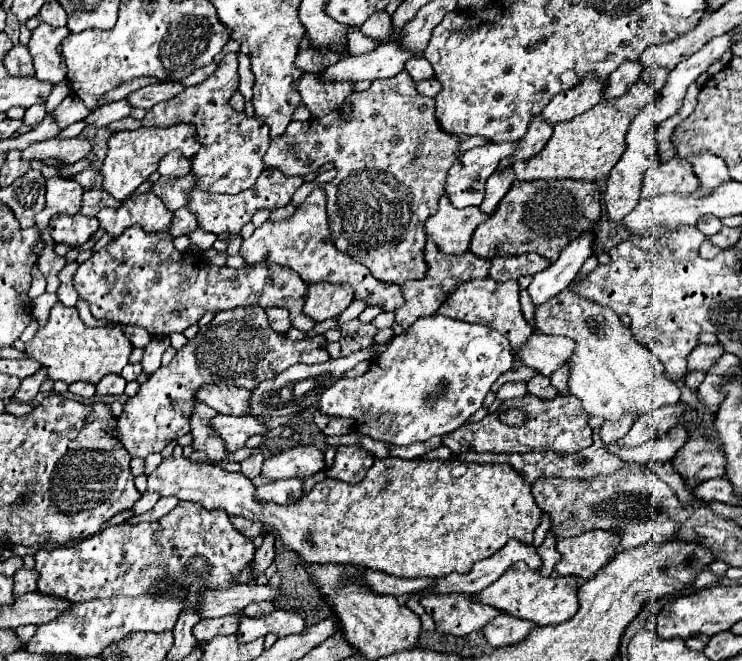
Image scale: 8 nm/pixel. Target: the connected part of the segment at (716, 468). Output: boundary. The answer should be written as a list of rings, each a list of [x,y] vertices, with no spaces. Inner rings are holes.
[[[700,430],[690,434],[688,442],[674,456],[674,468],[680,476],[686,478],[690,490],[700,480],[724,476],[724,466],[726,456],[718,442],[704,438]]]

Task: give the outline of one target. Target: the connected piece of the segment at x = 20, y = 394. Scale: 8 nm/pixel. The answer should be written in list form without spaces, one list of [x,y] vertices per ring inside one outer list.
[[[40,368],[34,376],[28,376],[28,378],[22,380],[22,384],[20,384],[18,392],[14,394],[14,398],[20,400],[20,402],[30,402],[38,394],[42,382],[46,382],[46,380],[48,380],[48,374],[44,372],[44,368]]]

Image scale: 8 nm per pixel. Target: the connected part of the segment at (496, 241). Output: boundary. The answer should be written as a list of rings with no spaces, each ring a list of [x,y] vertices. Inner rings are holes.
[[[514,180],[508,194],[498,204],[498,210],[476,228],[470,250],[480,258],[516,256],[536,252],[550,262],[556,262],[562,248],[578,238],[582,232],[592,230],[600,218],[600,192],[594,182],[578,180]]]

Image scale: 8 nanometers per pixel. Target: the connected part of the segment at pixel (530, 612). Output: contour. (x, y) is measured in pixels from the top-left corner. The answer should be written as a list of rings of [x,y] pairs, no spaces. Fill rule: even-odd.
[[[516,562],[504,572],[504,576],[500,576],[494,584],[476,594],[476,598],[484,604],[492,604],[498,610],[508,612],[510,616],[532,620],[540,626],[558,624],[570,620],[578,612],[578,576],[544,578],[538,570],[530,570],[524,562]]]

